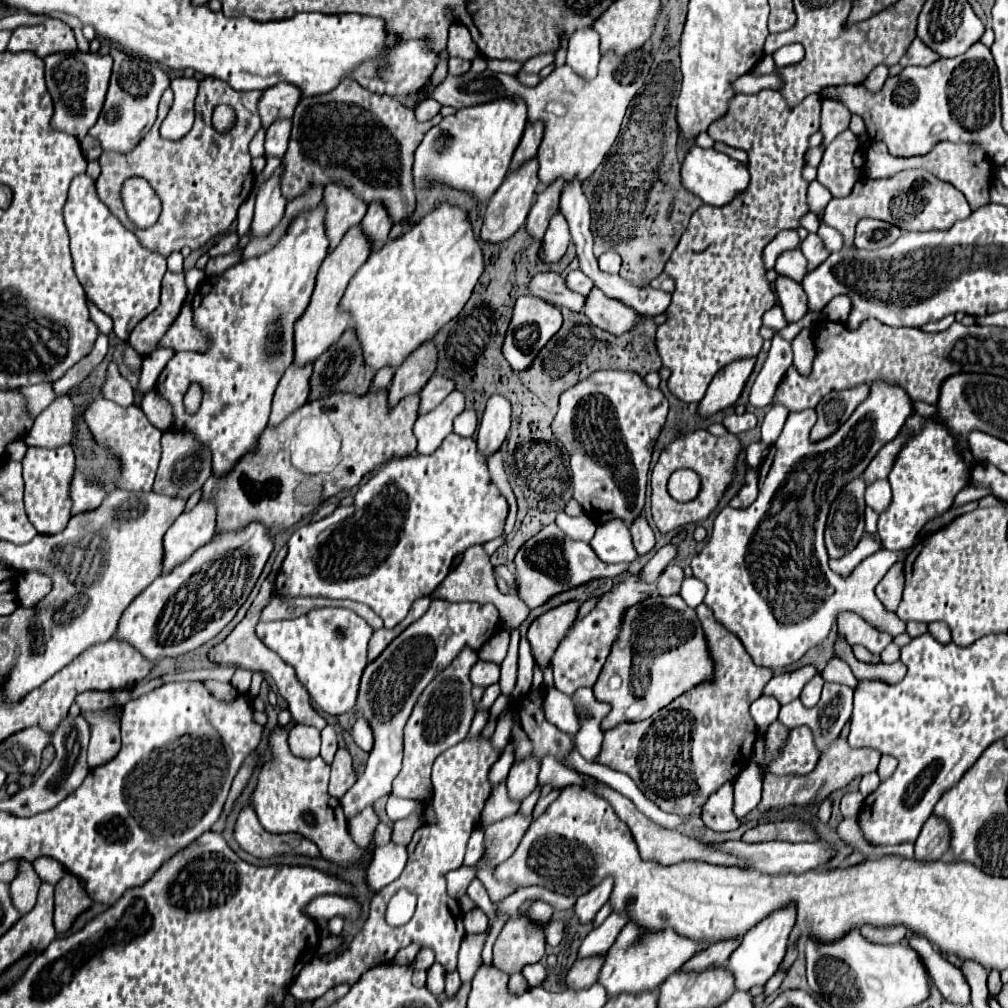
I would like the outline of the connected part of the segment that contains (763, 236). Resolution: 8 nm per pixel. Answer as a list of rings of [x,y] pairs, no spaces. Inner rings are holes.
[[[766,89],[766,91],[754,93],[754,95],[736,95],[734,99],[728,101],[728,111],[726,111],[716,123],[712,123],[712,125],[708,127],[707,132],[715,142],[726,141],[728,145],[738,147],[738,149],[744,149],[744,151],[748,153],[748,165],[746,165],[746,167],[748,167],[748,173],[750,173],[750,183],[748,183],[748,187],[746,187],[744,193],[738,193],[730,203],[726,203],[726,205],[722,205],[722,207],[714,207],[714,205],[706,205],[706,203],[704,203],[704,205],[692,215],[688,229],[684,231],[684,235],[682,235],[678,247],[674,249],[672,257],[668,259],[668,263],[666,263],[666,267],[664,267],[664,273],[666,273],[668,277],[674,279],[676,289],[674,289],[674,293],[672,293],[672,303],[670,303],[668,309],[666,309],[666,323],[658,325],[658,331],[656,331],[656,349],[658,349],[658,355],[660,355],[660,359],[662,359],[662,365],[668,367],[668,369],[672,371],[672,375],[670,375],[670,379],[668,379],[668,389],[670,389],[678,399],[682,399],[682,401],[686,401],[686,403],[700,401],[702,395],[706,393],[708,383],[712,381],[712,377],[714,377],[722,367],[726,367],[728,363],[738,361],[738,359],[756,357],[758,351],[760,351],[760,347],[762,347],[762,337],[758,335],[758,329],[760,329],[760,325],[762,325],[762,315],[764,315],[764,311],[768,311],[770,307],[776,305],[774,291],[772,291],[770,283],[764,279],[762,251],[764,251],[764,247],[776,237],[778,231],[790,229],[790,227],[796,229],[796,227],[800,225],[798,219],[808,211],[808,205],[806,205],[806,187],[808,187],[808,181],[802,179],[802,167],[804,167],[804,153],[806,153],[806,149],[808,149],[808,137],[810,137],[812,133],[816,133],[818,127],[820,127],[820,105],[822,105],[820,95],[814,95],[814,93],[812,93],[812,95],[808,95],[808,99],[804,99],[800,105],[788,107],[786,101],[780,97],[778,91]]]

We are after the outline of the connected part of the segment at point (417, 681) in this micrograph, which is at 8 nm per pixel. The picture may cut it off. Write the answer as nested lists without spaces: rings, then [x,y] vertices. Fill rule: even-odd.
[[[436,599],[418,621],[404,629],[382,655],[378,655],[378,659],[366,665],[356,707],[374,733],[374,745],[368,755],[366,771],[358,779],[360,795],[374,801],[390,793],[390,783],[402,767],[402,731],[420,693],[464,647],[478,651],[496,631],[498,609],[494,603],[450,603]]]

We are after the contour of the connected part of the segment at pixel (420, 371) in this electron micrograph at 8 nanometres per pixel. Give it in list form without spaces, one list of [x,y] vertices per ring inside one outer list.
[[[432,341],[418,347],[418,351],[414,351],[414,355],[410,355],[410,359],[406,359],[398,371],[394,371],[392,383],[388,387],[388,405],[392,407],[400,399],[420,393],[436,369],[436,359],[438,351],[434,351]]]

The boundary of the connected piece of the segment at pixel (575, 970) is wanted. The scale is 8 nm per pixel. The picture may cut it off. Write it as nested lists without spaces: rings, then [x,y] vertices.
[[[598,957],[598,959],[578,959],[566,975],[566,987],[580,991],[580,989],[594,985],[596,977],[598,977],[598,967],[602,967],[602,957]]]

